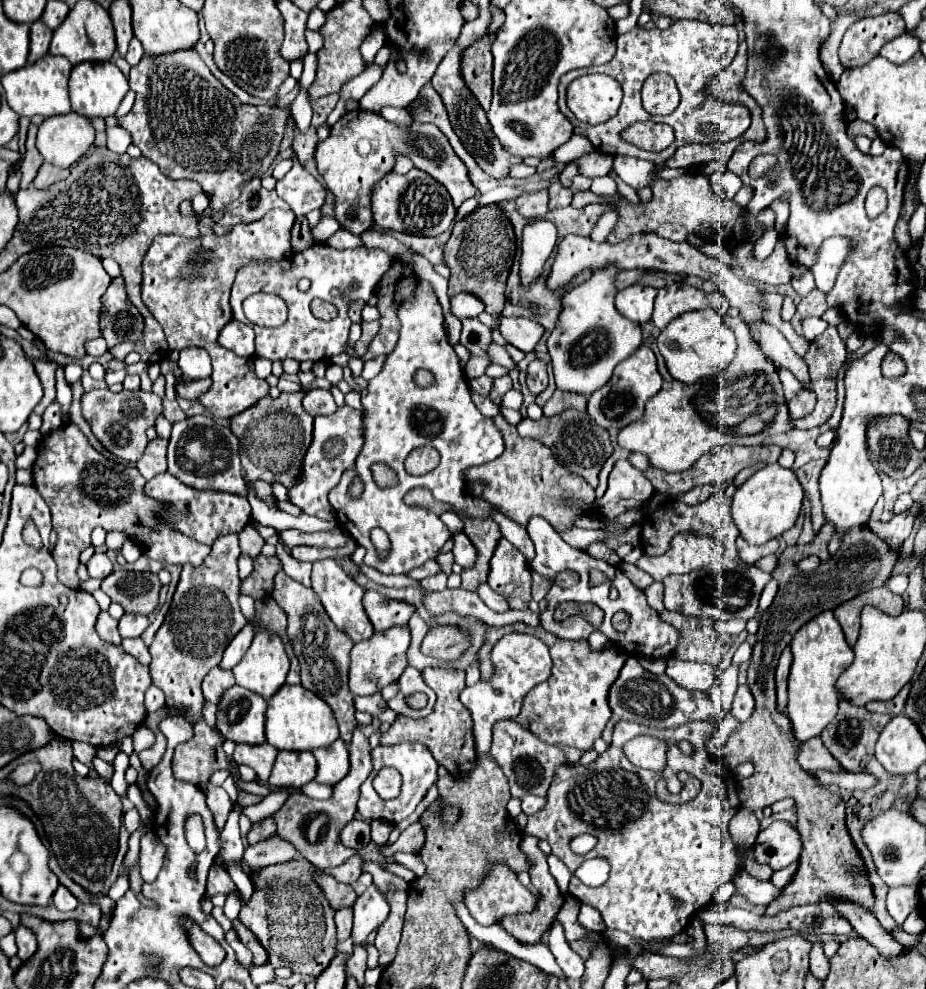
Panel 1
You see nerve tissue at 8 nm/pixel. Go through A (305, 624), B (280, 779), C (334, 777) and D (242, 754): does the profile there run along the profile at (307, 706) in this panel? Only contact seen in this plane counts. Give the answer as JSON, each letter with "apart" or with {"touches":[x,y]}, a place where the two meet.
{"A":{"touches":[325,703]},"B":{"touches":[295,750]},"C":{"touches":[325,746]},"D":{"touches":[272,745]}}

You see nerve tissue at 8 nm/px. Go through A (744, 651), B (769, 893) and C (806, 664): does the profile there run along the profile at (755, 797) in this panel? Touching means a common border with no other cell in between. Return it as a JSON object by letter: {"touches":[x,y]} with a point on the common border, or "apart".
{"A":{"touches":[752,651]},"B":{"touches":[774,899]},"C":{"touches":[807,622]}}

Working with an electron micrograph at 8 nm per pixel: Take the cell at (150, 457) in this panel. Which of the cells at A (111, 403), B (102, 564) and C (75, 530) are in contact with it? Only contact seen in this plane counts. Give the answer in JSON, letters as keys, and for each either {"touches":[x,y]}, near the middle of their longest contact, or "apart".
{"A":{"touches":[143,452]},"B":"apart","C":{"touches":[140,474]}}

